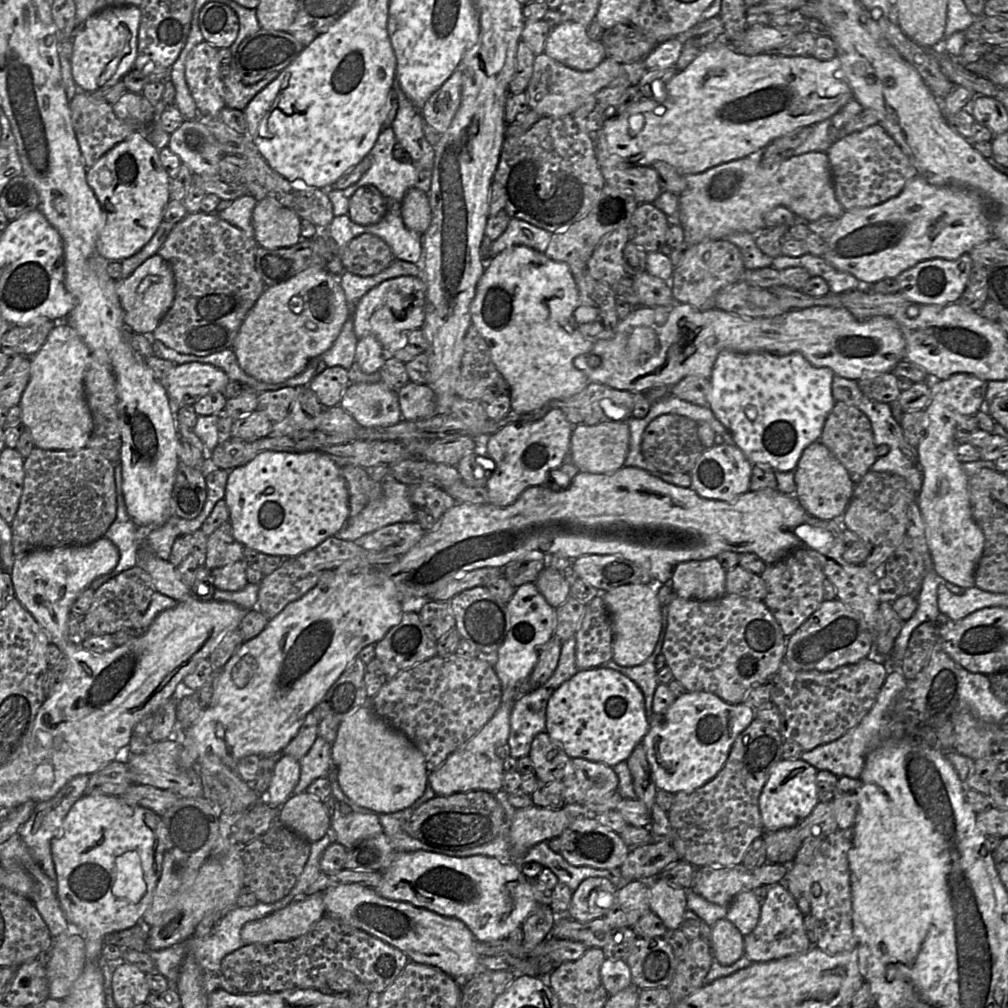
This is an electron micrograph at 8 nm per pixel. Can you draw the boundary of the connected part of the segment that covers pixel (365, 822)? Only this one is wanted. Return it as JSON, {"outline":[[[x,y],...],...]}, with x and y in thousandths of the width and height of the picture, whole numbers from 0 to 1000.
{"outline":[[[335,801],[332,802],[327,820],[332,824],[332,835],[342,841],[349,839],[356,832],[380,825],[375,809],[351,805],[341,809]]]}

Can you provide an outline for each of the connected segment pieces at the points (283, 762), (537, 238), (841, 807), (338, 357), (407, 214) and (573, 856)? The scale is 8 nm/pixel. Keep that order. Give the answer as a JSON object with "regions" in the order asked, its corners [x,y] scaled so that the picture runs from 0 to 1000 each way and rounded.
{"regions":[[[[278,747],[275,750],[269,776],[266,783],[258,788],[258,795],[277,802],[291,788],[297,774],[298,759],[293,752]]],[[[508,216],[502,229],[489,240],[489,256],[508,244],[522,244],[534,250],[541,251],[548,232],[522,219]]],[[[832,771],[826,791],[827,808],[831,821],[839,823],[846,821],[851,807],[853,785],[853,773]]],[[[347,313],[330,342],[318,351],[318,354],[325,364],[336,362],[346,369],[352,358],[354,340],[355,335],[351,330],[350,316]]],[[[414,187],[406,188],[399,198],[398,212],[406,228],[420,233],[429,218],[425,191]]],[[[590,811],[569,813],[555,830],[557,831],[557,844],[555,846],[568,859],[584,859],[590,862],[615,860],[626,843],[614,827],[593,815]]]]}

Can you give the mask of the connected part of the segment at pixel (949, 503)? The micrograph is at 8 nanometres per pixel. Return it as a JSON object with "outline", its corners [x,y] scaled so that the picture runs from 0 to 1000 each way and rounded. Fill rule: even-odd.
{"outline":[[[958,370],[926,377],[923,381],[923,397],[918,405],[919,428],[909,443],[916,469],[910,500],[917,517],[925,564],[935,573],[935,577],[956,584],[966,581],[967,566],[975,550],[977,533],[965,513],[961,473],[948,454],[946,430],[954,412],[967,412],[977,403],[979,382],[979,378]]]}

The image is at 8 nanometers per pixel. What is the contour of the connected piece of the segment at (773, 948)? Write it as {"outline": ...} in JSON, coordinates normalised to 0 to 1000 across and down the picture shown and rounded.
{"outline":[[[775,876],[757,879],[764,879],[764,882],[759,895],[755,899],[752,917],[744,927],[738,929],[738,947],[748,955],[763,954],[802,943],[807,938],[800,928],[798,920],[799,908],[794,904],[790,891]]]}

